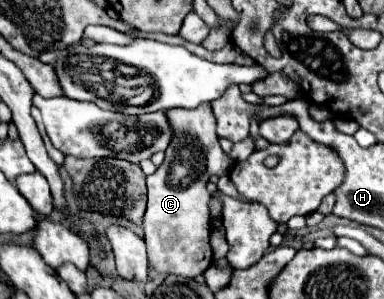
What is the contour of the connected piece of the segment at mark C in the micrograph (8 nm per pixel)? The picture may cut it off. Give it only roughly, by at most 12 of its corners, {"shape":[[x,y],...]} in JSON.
{"shape":[[211,103],[167,109],[173,139],[147,177],[149,265],[211,265],[211,175],[233,159]]}

